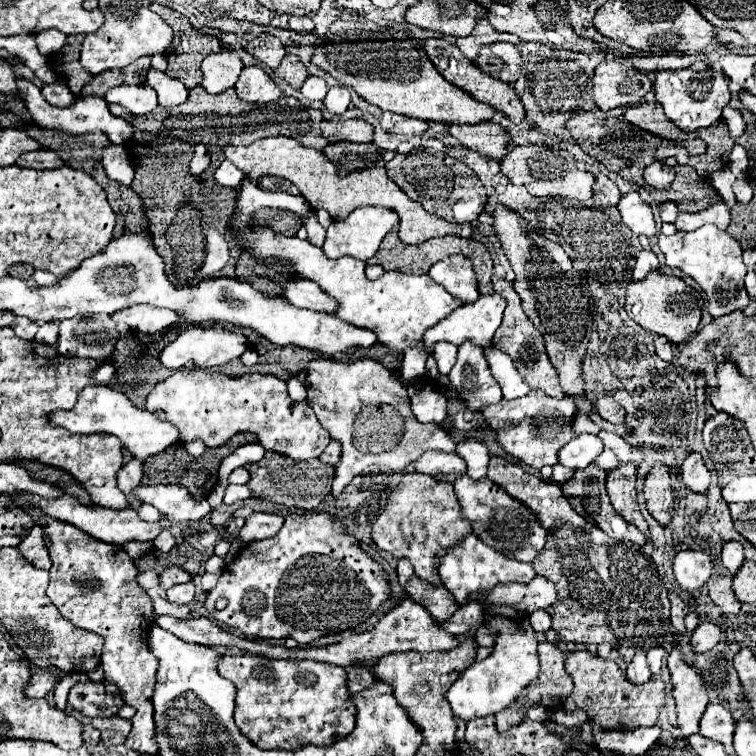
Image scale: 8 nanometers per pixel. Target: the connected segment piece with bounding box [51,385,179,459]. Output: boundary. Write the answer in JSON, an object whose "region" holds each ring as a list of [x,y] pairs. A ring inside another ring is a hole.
{"region":[[[89,385],[83,389],[83,393],[77,399],[77,405],[69,411],[55,411],[51,415],[51,423],[57,423],[59,427],[65,427],[71,433],[111,433],[119,437],[119,441],[129,449],[129,453],[137,459],[147,459],[151,455],[157,455],[165,451],[169,445],[177,441],[177,429],[171,427],[171,423],[163,423],[147,409],[135,407],[125,393],[115,391],[107,385]]]}

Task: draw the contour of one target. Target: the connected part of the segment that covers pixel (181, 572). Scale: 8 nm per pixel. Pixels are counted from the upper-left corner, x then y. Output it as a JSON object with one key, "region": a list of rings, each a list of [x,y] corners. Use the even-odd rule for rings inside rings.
{"region":[[[173,565],[173,567],[167,567],[167,569],[161,573],[161,587],[163,587],[163,589],[169,589],[169,587],[173,587],[173,585],[177,585],[177,583],[189,583],[191,579],[193,579],[193,577],[191,577],[185,569]]]}

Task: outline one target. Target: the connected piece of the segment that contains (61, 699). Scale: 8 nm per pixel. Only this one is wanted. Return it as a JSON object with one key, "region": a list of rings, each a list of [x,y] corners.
{"region":[[[87,673],[65,675],[65,677],[55,685],[55,689],[53,689],[53,693],[55,693],[55,705],[57,705],[59,709],[65,709],[65,705],[67,705],[67,693],[69,693],[69,689],[71,689],[75,683],[79,683],[79,681],[89,681]]]}

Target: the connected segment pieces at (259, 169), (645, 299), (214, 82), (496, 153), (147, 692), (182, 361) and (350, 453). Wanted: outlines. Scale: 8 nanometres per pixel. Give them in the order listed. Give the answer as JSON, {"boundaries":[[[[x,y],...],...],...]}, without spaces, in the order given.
{"boundaries":[[[[283,135],[267,137],[267,139],[251,143],[249,147],[227,145],[227,147],[223,147],[223,153],[225,153],[225,159],[231,161],[237,169],[241,169],[243,175],[251,181],[259,181],[265,175],[275,175],[275,177],[283,177],[283,179],[291,181],[315,211],[325,209],[337,221],[345,219],[353,209],[365,207],[365,205],[381,205],[381,207],[393,209],[401,219],[399,239],[409,245],[423,243],[431,237],[443,237],[443,235],[459,235],[459,237],[467,239],[473,233],[473,227],[467,223],[465,225],[447,223],[447,221],[439,219],[439,215],[427,213],[421,203],[411,201],[403,191],[399,191],[395,181],[391,181],[387,177],[385,167],[357,169],[347,175],[341,175],[323,151],[305,147],[299,141],[295,141],[293,137],[283,137]]],[[[649,273],[643,281],[631,281],[627,287],[627,299],[625,299],[625,311],[627,315],[639,323],[643,329],[665,335],[671,343],[683,343],[699,327],[701,311],[703,311],[703,297],[693,291],[683,279],[663,273]]],[[[223,45],[221,51],[209,53],[203,59],[201,71],[205,79],[201,85],[211,93],[221,93],[225,89],[235,87],[241,69],[243,69],[243,61],[237,57],[237,51],[233,51],[229,45]]],[[[479,123],[479,125],[451,125],[449,133],[455,135],[465,147],[477,149],[487,159],[501,161],[507,153],[509,133],[497,123]]],[[[27,507],[39,523],[45,525],[45,535],[51,539],[51,581],[47,595],[53,605],[61,611],[65,619],[73,625],[95,631],[105,639],[105,653],[101,655],[101,667],[105,671],[105,681],[115,683],[119,695],[127,705],[137,709],[131,719],[133,729],[125,741],[129,749],[139,753],[157,755],[155,743],[155,721],[153,721],[153,687],[155,673],[159,669],[159,659],[149,651],[147,639],[153,623],[153,603],[151,597],[137,583],[137,567],[133,559],[125,553],[121,545],[109,545],[91,535],[75,529],[69,523],[45,517],[35,507]]],[[[189,325],[183,327],[177,335],[175,341],[171,341],[161,353],[159,353],[159,361],[169,367],[169,369],[183,369],[189,363],[201,369],[209,369],[209,367],[217,367],[217,365],[225,365],[231,359],[239,357],[243,351],[247,349],[247,337],[241,333],[231,333],[231,331],[219,331],[213,327],[201,327],[201,325]]],[[[313,359],[309,361],[303,383],[307,387],[307,401],[319,423],[343,447],[341,459],[335,465],[333,497],[341,495],[343,487],[369,465],[387,465],[391,471],[403,471],[425,451],[451,453],[455,449],[455,443],[443,427],[435,423],[419,423],[415,419],[409,409],[407,389],[391,371],[373,359],[357,359],[351,363]]]]}

